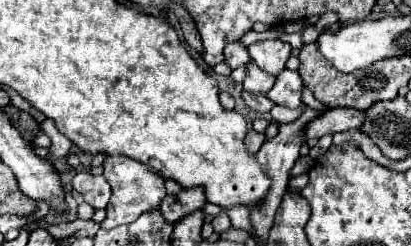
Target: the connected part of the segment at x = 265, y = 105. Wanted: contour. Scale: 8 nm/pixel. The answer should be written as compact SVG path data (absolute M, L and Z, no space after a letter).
M243 93L243 99L245 99L247 107L253 109L253 111L257 111L257 113L269 113L269 111L273 109L273 105L275 105L275 103L273 103L269 97L265 97L265 95Z

